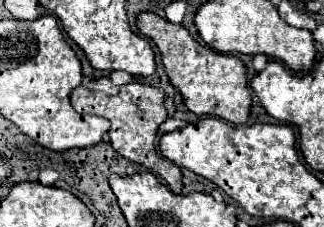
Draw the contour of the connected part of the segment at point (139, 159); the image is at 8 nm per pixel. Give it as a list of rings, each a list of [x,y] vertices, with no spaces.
[[[100,77],[100,79],[92,79],[88,85],[78,85],[72,91],[70,101],[78,113],[100,115],[112,123],[108,135],[110,135],[110,145],[114,147],[114,151],[118,151],[128,161],[148,167],[154,175],[160,175],[176,195],[182,193],[180,167],[170,163],[168,159],[164,159],[156,149],[158,127],[168,117],[166,107],[164,107],[164,91],[162,89],[150,87],[150,85],[140,85],[140,83],[126,83],[126,85],[116,87],[110,83],[108,77]]]

